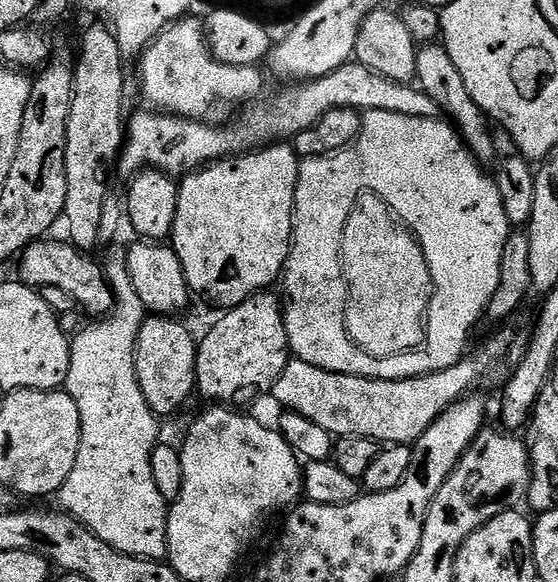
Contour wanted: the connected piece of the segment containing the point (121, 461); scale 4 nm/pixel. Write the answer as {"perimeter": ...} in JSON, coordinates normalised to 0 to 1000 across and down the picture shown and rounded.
{"perimeter":[[[220,418],[195,424],[181,455],[201,495],[204,524],[186,546],[156,555],[129,579],[124,593],[127,629],[120,636],[113,667],[124,682],[142,698],[145,727],[145,765],[134,787],[134,801],[113,828],[106,847],[108,871],[129,883],[142,899],[163,909],[176,924],[192,931],[206,945],[229,955],[246,955],[253,962],[294,964],[303,952],[299,938],[299,861],[278,835],[271,821],[271,780],[285,761],[281,751],[283,715],[263,698],[256,670],[249,670],[249,649],[242,643],[242,588],[253,565],[253,555],[263,541],[249,505],[242,502],[235,474],[228,466],[229,424]]]}

